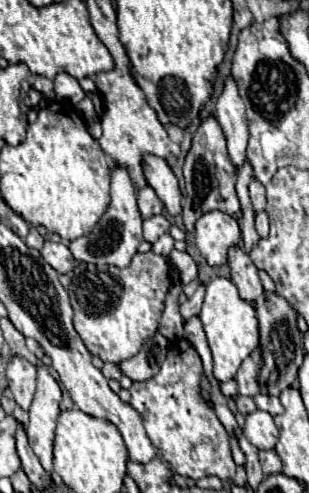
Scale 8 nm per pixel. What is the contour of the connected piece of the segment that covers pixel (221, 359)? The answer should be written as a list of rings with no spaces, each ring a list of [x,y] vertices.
[[[218,276],[218,278],[210,280],[210,284],[206,286],[206,296],[204,296],[204,304],[200,310],[200,320],[204,324],[204,332],[208,336],[208,346],[214,356],[212,374],[218,382],[228,382],[236,376],[242,360],[248,358],[254,348],[258,348],[260,330],[258,330],[256,310],[252,308],[252,304],[244,302],[238,296],[238,288],[228,278]]]

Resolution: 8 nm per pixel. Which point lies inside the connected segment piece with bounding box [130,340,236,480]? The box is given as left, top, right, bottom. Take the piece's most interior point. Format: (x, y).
(188, 435)

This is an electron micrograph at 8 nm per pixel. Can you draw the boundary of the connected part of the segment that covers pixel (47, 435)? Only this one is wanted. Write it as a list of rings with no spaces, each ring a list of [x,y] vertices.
[[[40,366],[38,368],[38,388],[36,396],[32,400],[32,406],[28,410],[30,422],[28,422],[28,442],[34,454],[38,456],[42,468],[48,474],[54,474],[52,470],[52,442],[54,442],[54,428],[58,418],[58,404],[60,404],[60,386],[56,380]]]

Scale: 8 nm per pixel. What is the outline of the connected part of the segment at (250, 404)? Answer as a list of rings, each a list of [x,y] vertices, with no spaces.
[[[236,396],[236,406],[238,406],[238,412],[240,412],[242,416],[248,416],[250,412],[256,410],[254,400],[248,398],[248,396]]]

